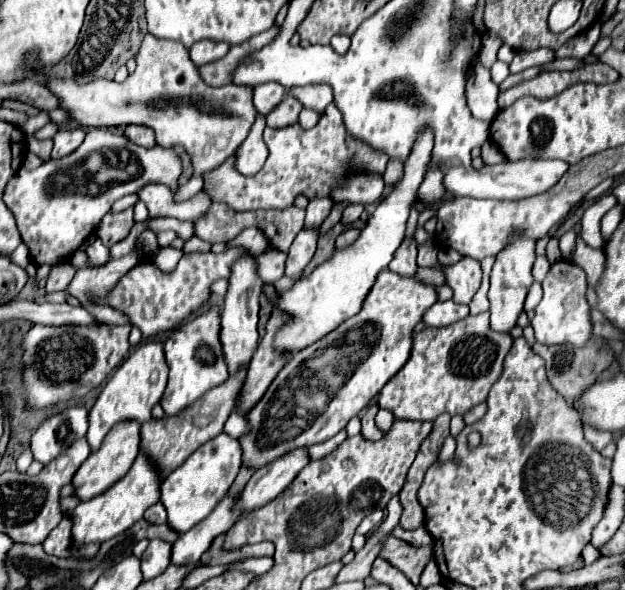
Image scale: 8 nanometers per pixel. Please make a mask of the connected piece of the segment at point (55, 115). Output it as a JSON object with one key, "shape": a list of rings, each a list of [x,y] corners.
{"shape":[[[58,107],[58,109],[50,111],[50,119],[60,125],[60,130],[72,121],[72,119],[70,119],[70,111],[64,109],[64,107]]]}

